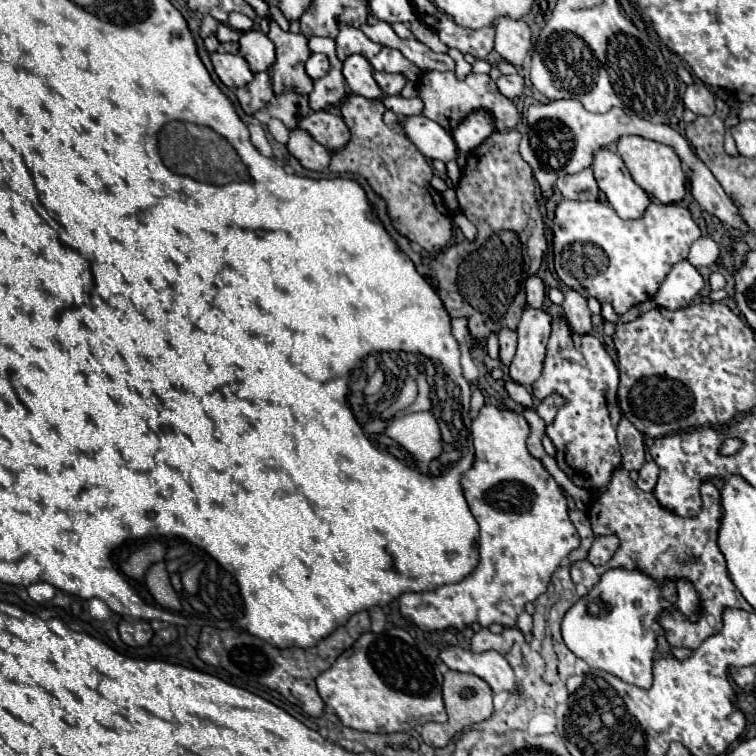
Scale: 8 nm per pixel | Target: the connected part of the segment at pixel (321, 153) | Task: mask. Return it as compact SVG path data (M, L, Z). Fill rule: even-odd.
M301 128L291 130L287 148L309 170L321 172L331 162L331 154L319 142L315 142L307 130L301 130Z

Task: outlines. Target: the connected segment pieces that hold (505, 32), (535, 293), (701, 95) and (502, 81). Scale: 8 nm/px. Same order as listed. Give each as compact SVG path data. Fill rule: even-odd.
M501 16L495 24L495 52L511 62L513 66L523 66L527 50L531 48L531 30L529 24L521 20L513 20L509 16Z
M531 276L525 282L525 292L527 292L527 304L531 308L543 308L545 306L545 298L547 298L547 290L545 284L539 276Z
M699 80L689 84L687 90L685 90L685 96L683 96L683 102L685 106L695 112L695 114L703 114L703 116L711 116L715 112L715 96L713 92L701 84Z
M513 74L513 76L501 76L497 80L497 88L503 96L507 98L517 98L523 94L523 78L519 74Z

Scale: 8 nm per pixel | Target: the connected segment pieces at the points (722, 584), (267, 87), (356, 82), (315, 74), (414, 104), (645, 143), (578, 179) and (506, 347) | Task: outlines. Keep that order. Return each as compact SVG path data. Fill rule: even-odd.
M617 468L611 476L607 490L591 504L589 520L591 520L591 528L595 536L615 534L619 538L619 548L613 554L613 558L603 566L593 566L589 560L579 560L571 568L573 582L583 584L585 588L593 588L607 570L619 568L619 566L643 570L659 580L681 578L681 576L689 578L701 594L703 612L697 622L685 620L685 616L681 616L677 610L673 610L671 614L663 614L659 618L659 624L665 630L667 642L673 648L683 646L683 648L695 650L701 646L703 640L721 632L721 626L723 626L721 616L725 608L739 608L747 612L753 610L741 598L735 584L731 582L725 568L725 558L717 546L717 530L713 528L713 516L723 516L719 490L715 488L713 482L705 482L701 486L701 496L703 496L703 508L697 516L693 518L673 516L673 512L661 508L661 504L655 500L653 494L641 492L625 468Z
M257 72L249 84L245 84L237 90L237 98L241 102L241 108L247 114L255 114L257 110L265 108L269 104L269 100L273 98L269 72Z
M349 56L343 62L343 76L351 92L369 98L369 100L383 100L385 94L373 78L373 68L363 56Z
M311 54L305 68L307 68L307 74L313 80L319 80L319 78L323 78L329 72L329 60L327 60L325 54Z
M387 96L383 100L383 104L385 104L387 110L391 110L399 116L417 116L417 114L423 112L423 104L421 104L419 96L411 98L411 100L407 100L403 96Z
M621 136L617 142L617 152L623 158L631 178L653 198L663 204L681 202L687 194L687 178L681 166L679 156L671 146L641 138L641 136Z
M585 168L573 176L563 176L561 180L557 180L557 188L569 200L597 200L599 198L599 186L593 178L591 168Z
M501 328L499 330L499 344L501 344L501 360L505 366L511 364L515 356L515 346L517 346L517 332L511 328Z

